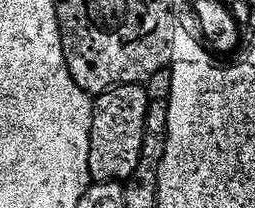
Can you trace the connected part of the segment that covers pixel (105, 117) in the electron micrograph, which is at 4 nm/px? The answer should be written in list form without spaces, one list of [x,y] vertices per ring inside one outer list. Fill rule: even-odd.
[[[119,83],[94,96],[89,133],[89,173],[96,183],[127,180],[137,167],[145,129],[147,89],[141,83]]]

